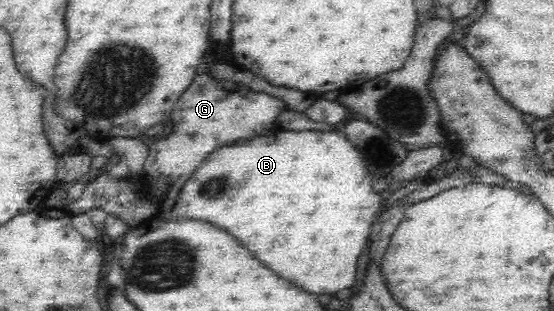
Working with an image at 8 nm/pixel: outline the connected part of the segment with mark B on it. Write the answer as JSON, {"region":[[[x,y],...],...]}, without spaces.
{"region":[[[286,131],[278,137],[256,137],[248,145],[212,153],[212,161],[204,161],[185,183],[166,220],[192,218],[214,223],[236,237],[276,275],[306,285],[302,289],[314,295],[336,293],[356,285],[356,261],[366,245],[370,225],[384,204],[380,193],[372,195],[360,189],[367,173],[360,153],[339,131]]]}

